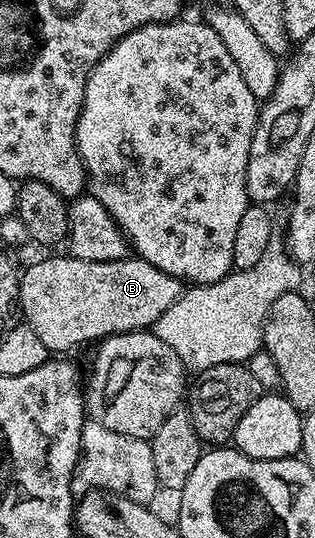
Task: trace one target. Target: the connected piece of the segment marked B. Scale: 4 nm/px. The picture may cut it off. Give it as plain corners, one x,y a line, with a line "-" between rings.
70,255
47,257
44,261
35,261
27,270
22,270
19,279
18,308
23,309
22,320
41,338
41,343
55,355
67,355
70,349
83,345
86,341
98,343
115,333
133,333
147,331
156,323
162,322
165,311
181,292
178,277
169,275
153,263
138,255
122,257
120,261
86,261

